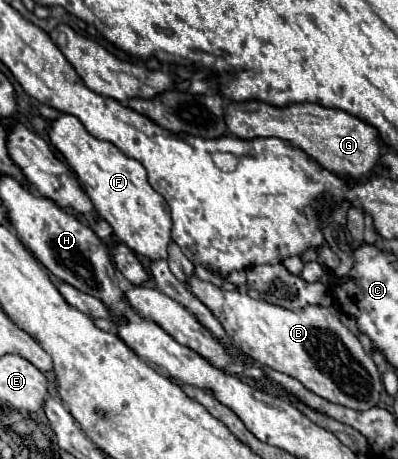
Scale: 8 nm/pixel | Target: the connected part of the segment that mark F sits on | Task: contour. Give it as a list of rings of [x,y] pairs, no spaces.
[[[59,114],[49,128],[51,144],[65,156],[85,194],[91,198],[99,218],[103,218],[133,252],[159,260],[167,258],[167,244],[171,242],[171,216],[165,198],[155,192],[147,180],[147,170],[141,162],[125,156],[117,146],[99,140],[85,130],[81,120],[73,114]]]

